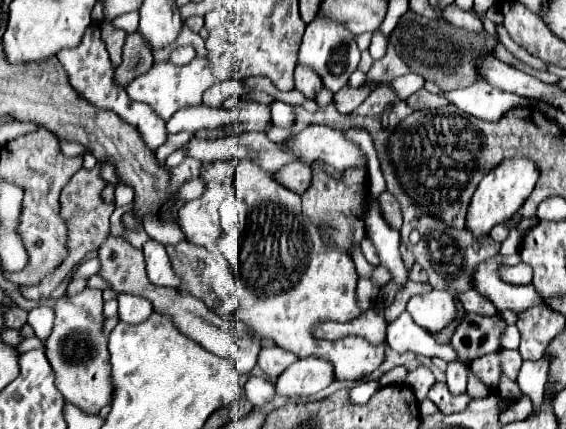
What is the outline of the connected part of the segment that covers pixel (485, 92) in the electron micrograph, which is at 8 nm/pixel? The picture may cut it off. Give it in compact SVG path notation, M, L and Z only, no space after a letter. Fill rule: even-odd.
M477 81L475 85L471 85L467 89L457 89L451 93L445 93L445 97L459 111L473 115L481 121L489 121L489 123L497 123L511 109L517 109L523 105L529 107L527 99L513 95L513 93L505 93L497 87L491 87L485 81Z

